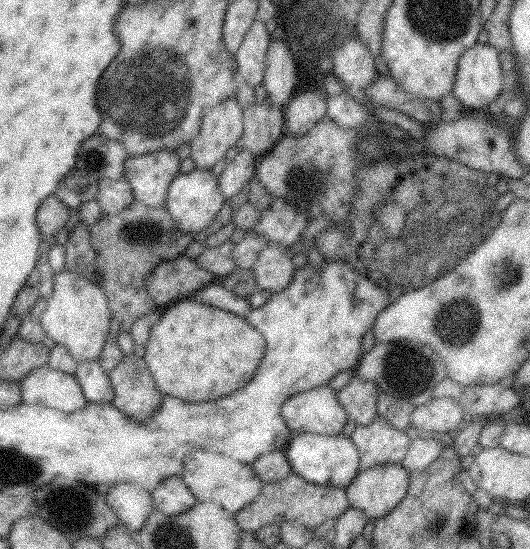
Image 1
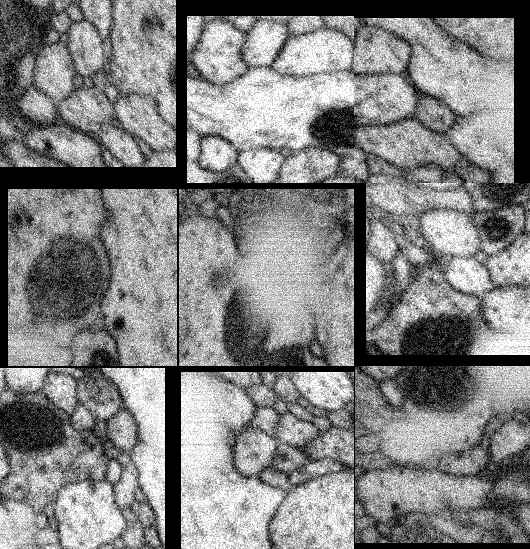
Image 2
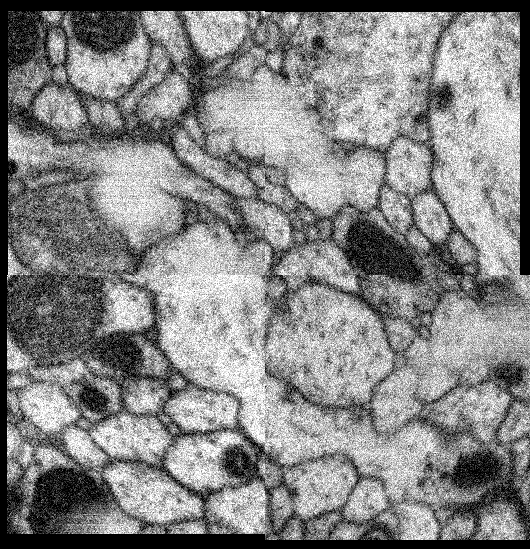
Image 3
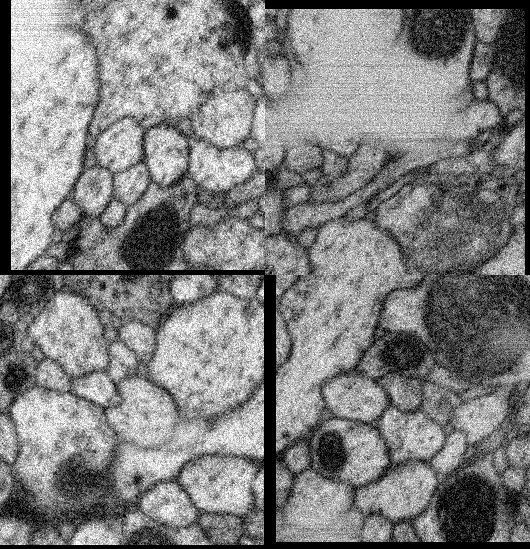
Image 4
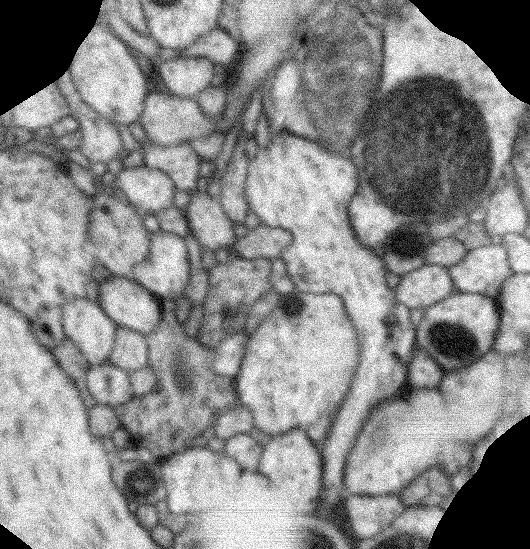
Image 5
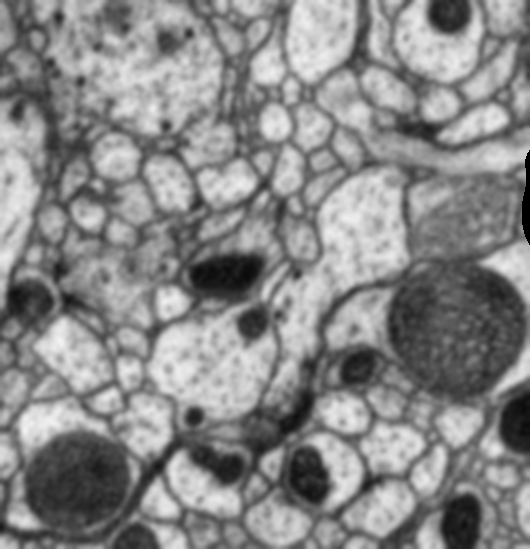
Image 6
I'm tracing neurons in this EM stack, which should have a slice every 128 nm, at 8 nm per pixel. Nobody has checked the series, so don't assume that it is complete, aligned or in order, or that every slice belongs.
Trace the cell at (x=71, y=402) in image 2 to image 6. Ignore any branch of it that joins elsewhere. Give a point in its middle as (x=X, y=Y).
(x=130, y=202)

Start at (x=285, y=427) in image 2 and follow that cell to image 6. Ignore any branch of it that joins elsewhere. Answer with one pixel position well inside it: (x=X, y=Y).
(x=288, y=176)

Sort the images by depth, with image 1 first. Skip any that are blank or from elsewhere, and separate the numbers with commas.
1, 2, 3, 4, 5, 6

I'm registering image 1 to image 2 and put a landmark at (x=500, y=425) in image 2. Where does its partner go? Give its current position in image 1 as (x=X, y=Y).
(x=368, y=48)

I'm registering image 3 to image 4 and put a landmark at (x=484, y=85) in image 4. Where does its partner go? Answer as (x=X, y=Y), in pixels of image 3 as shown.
(x=49, y=75)

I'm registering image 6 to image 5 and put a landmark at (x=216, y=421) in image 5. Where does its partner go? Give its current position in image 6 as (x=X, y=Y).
(x=130, y=328)

